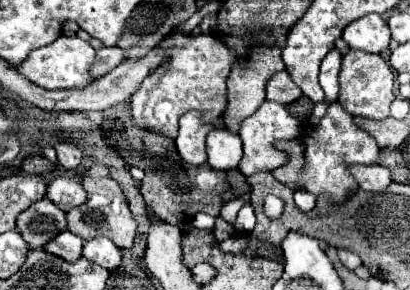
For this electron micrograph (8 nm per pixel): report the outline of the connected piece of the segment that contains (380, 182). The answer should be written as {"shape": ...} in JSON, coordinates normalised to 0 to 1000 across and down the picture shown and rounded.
{"shape":[[[859,569],[859,610],[888,659],[937,659],[951,638],[951,583],[932,569]]]}

